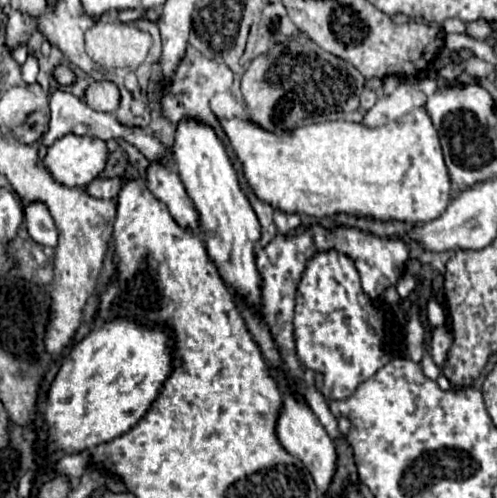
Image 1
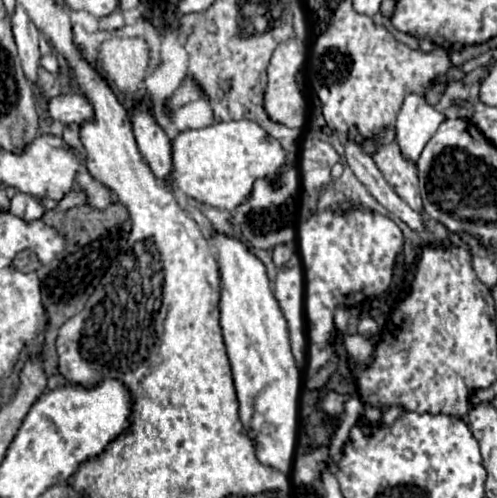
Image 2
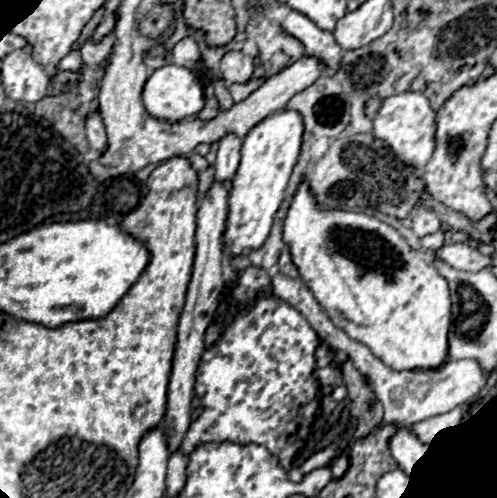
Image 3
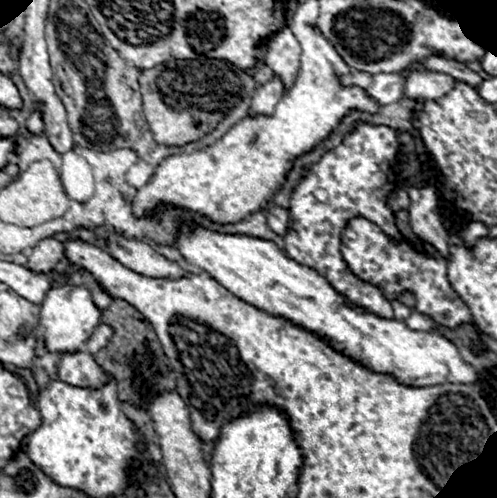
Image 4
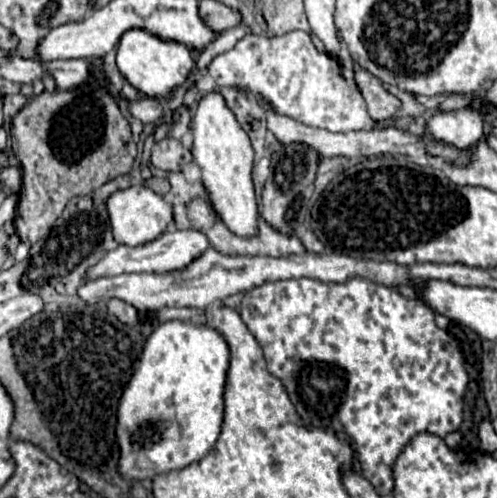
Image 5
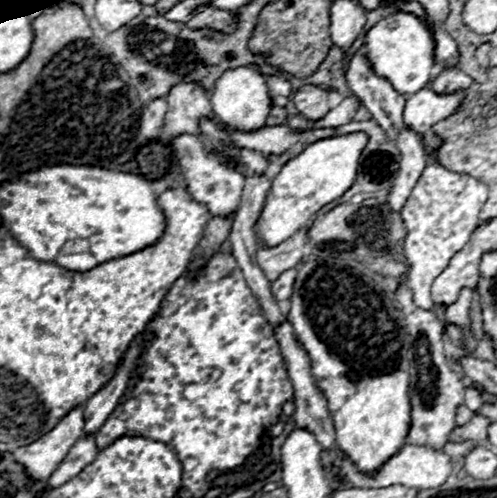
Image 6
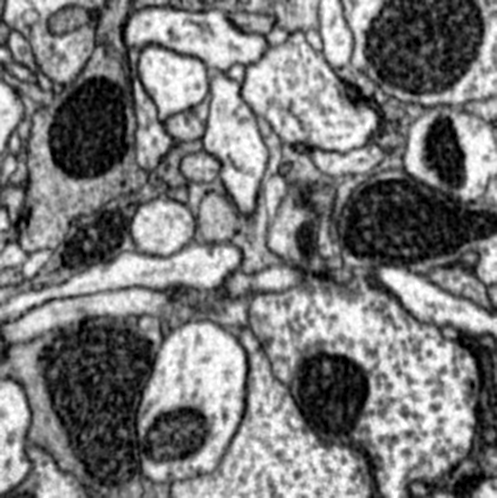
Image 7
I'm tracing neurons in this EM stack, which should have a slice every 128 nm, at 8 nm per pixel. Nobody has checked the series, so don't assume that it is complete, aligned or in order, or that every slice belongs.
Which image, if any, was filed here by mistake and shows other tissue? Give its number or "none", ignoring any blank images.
none

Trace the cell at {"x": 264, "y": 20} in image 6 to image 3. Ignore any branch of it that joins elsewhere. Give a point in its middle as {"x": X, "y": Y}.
{"x": 208, "y": 9}

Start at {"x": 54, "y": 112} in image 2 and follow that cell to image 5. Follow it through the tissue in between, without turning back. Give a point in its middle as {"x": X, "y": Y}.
{"x": 169, "y": 154}

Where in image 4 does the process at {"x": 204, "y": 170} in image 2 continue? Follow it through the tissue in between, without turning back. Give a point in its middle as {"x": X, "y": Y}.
{"x": 231, "y": 179}

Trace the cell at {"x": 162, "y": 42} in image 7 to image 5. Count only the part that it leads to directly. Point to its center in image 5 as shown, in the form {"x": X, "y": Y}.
{"x": 177, "y": 19}

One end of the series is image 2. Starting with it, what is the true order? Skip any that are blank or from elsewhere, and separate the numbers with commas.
2, 4, 1, 3, 6, 5, 7

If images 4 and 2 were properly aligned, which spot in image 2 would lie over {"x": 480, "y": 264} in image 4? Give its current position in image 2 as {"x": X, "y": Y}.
{"x": 379, "y": 422}

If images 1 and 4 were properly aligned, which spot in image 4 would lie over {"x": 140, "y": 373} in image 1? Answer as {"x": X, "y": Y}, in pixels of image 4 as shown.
{"x": 276, "y": 425}

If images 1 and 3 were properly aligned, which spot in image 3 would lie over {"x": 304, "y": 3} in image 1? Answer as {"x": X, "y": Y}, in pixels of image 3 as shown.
{"x": 441, "y": 117}

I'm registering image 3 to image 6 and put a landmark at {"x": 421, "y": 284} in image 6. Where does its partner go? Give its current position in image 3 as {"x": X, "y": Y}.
{"x": 418, "y": 203}

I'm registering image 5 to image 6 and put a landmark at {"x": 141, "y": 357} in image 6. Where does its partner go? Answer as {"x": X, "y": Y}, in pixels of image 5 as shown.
{"x": 316, "y": 411}

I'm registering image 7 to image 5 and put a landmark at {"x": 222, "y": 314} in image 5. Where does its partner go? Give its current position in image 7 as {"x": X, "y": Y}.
{"x": 231, "y": 322}

